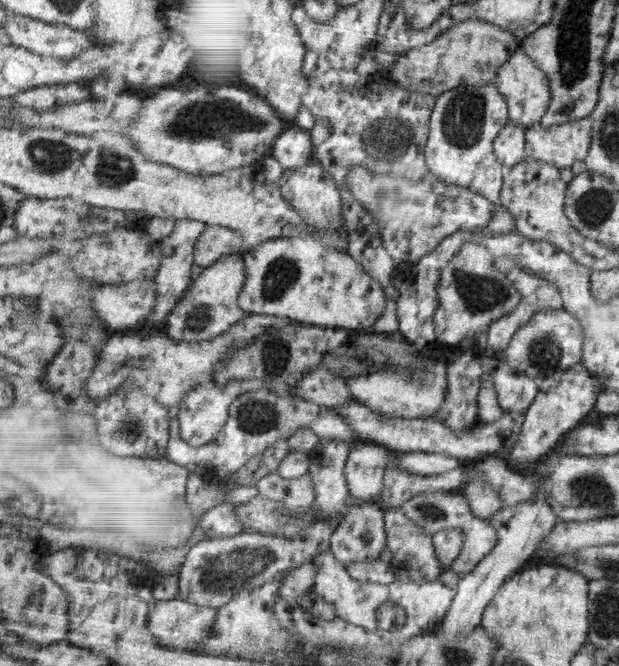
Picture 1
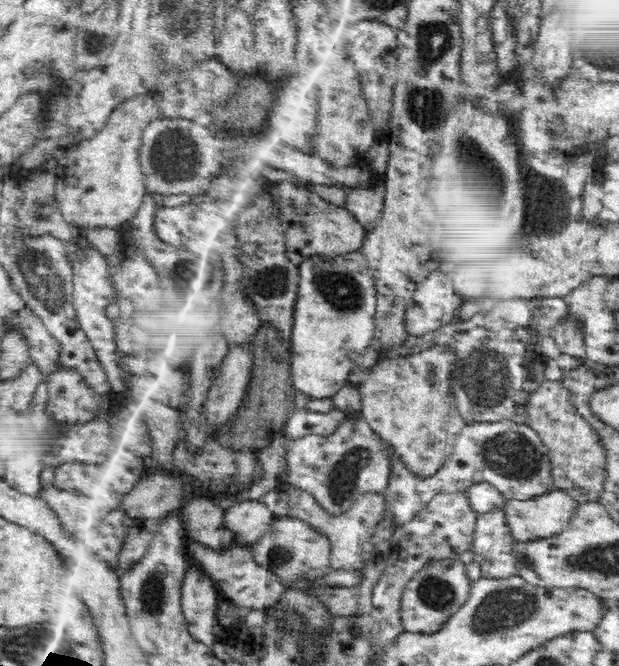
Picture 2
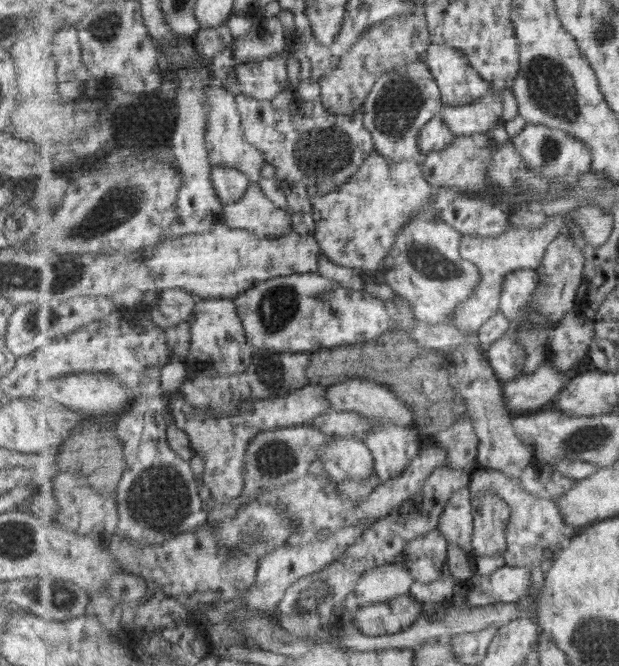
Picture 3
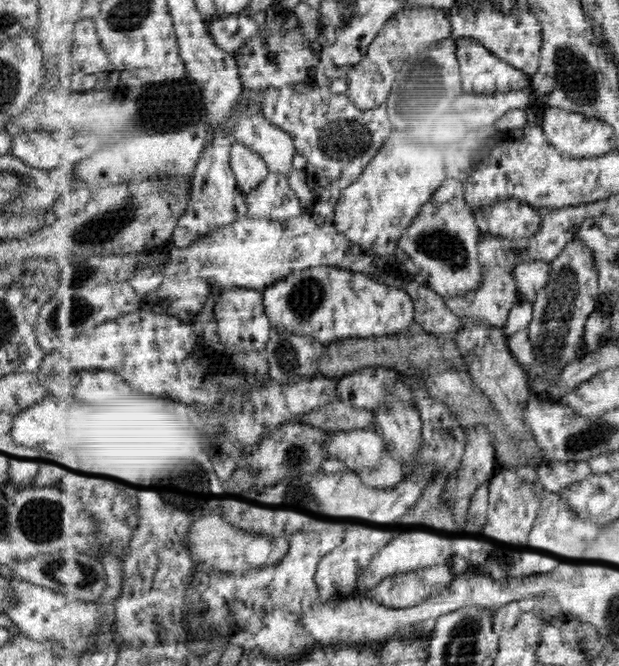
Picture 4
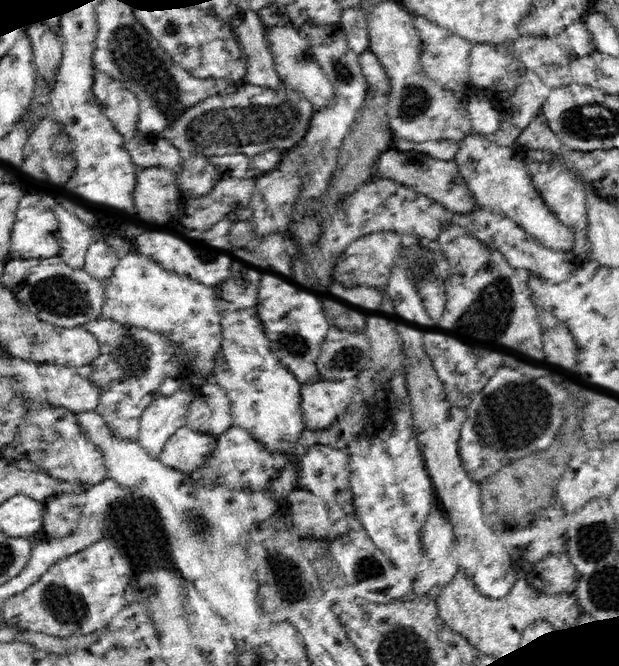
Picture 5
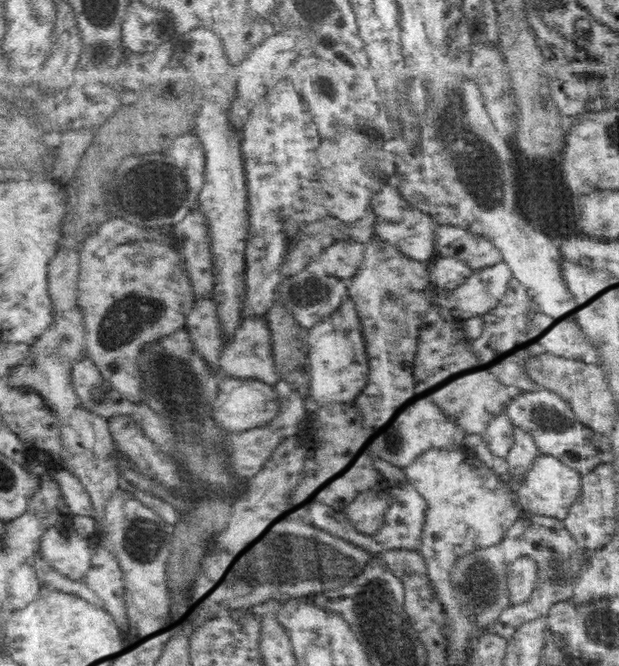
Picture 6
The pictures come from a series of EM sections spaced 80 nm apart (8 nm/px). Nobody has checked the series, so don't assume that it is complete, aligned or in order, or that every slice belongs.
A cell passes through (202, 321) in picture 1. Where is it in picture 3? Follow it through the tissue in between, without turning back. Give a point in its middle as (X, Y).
(219, 346)

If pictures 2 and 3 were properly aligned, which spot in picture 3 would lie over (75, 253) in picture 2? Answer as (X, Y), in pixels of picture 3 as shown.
(273, 578)

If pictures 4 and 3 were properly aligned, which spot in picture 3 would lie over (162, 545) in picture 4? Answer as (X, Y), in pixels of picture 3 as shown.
(138, 566)

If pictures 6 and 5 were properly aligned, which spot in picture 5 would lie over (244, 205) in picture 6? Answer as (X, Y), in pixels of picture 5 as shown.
(415, 430)

